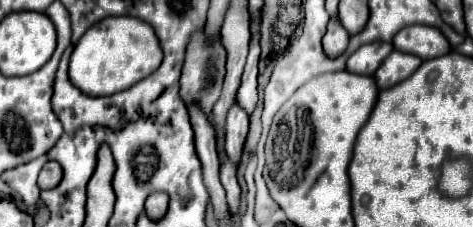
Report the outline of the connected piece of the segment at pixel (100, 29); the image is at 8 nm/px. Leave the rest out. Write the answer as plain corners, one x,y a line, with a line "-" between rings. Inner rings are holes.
111,16
93,24
75,44
69,60
69,80
85,94
115,94
131,88
159,68
163,52
149,24
131,16

